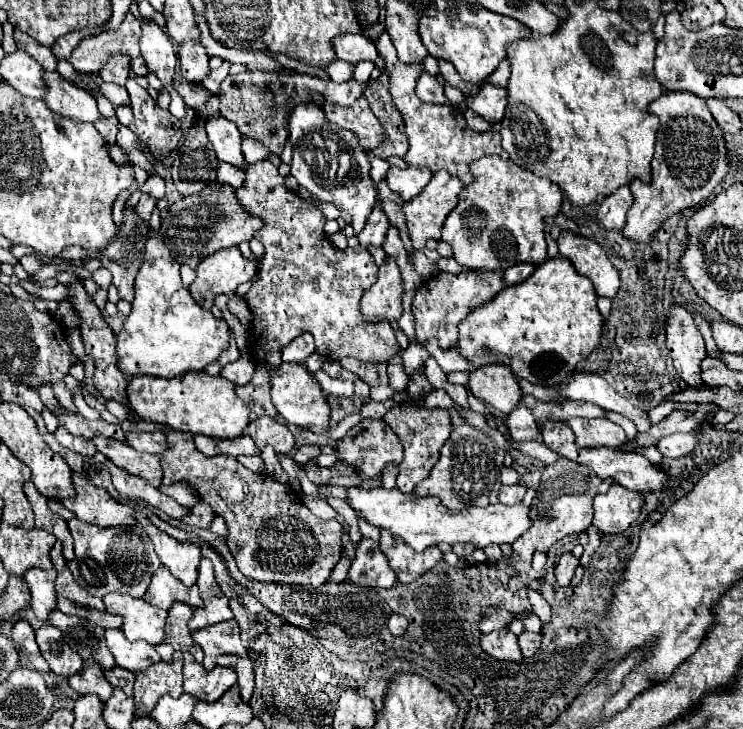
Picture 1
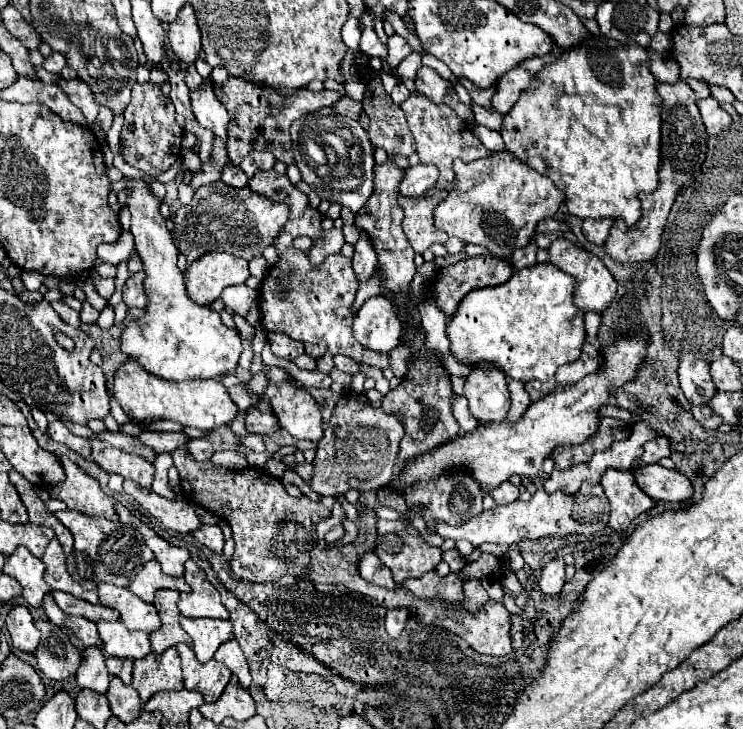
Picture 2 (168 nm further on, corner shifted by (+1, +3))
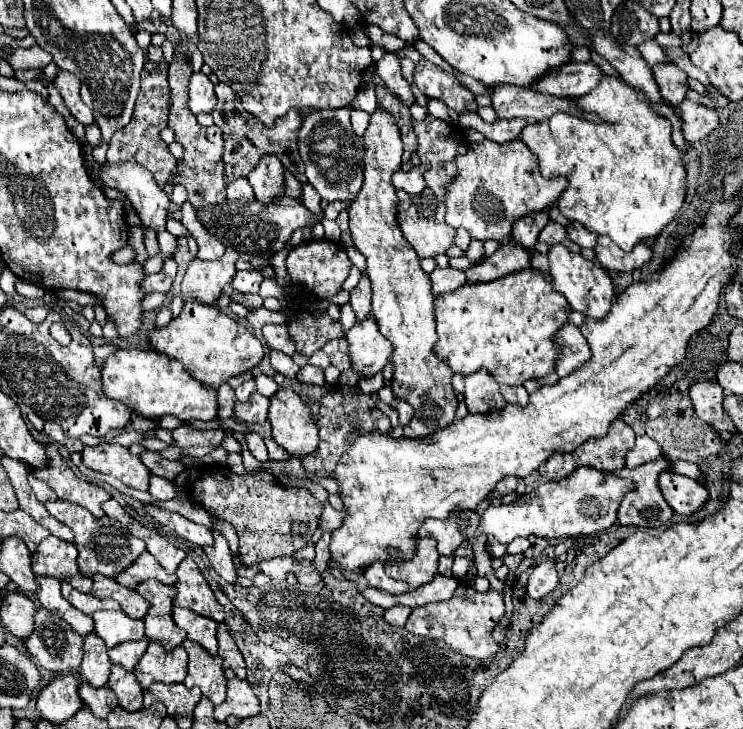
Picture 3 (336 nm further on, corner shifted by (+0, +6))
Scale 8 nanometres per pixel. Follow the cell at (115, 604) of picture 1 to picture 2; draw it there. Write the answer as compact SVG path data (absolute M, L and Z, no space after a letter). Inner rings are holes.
M99 583L97 593L99 593L99 601L105 607L117 609L121 613L121 621L129 629L141 629L147 633L159 629L161 621L159 621L157 609L151 603L145 603L143 599L135 597L129 589L123 589L111 583Z

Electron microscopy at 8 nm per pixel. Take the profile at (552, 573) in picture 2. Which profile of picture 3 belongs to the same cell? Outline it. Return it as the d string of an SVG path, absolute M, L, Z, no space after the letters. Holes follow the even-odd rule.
M542 560L530 574L528 578L528 594L536 600L544 598L558 586L558 572L556 572L556 562L554 560Z

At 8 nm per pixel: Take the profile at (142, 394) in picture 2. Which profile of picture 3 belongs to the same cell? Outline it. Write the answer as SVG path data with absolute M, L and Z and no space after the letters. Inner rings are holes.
M116 350L102 364L102 384L108 398L124 402L132 412L148 420L158 420L162 416L214 420L218 416L218 392L200 386L180 362L172 362L164 358L164 354L152 350Z

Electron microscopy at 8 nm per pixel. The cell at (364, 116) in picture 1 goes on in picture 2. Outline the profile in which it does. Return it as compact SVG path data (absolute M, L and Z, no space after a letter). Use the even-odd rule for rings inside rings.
M343 97L341 101L337 101L335 105L335 111L337 113L341 113L341 115L347 115L347 117L351 117L351 119L359 119L359 113L361 113L361 105L357 103L357 101L353 101L353 99L349 99L349 97Z

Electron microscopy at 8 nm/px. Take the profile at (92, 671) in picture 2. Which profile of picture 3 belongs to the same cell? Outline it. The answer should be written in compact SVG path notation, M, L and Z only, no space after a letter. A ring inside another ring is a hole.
M96 634L84 636L84 658L80 664L80 674L94 688L102 688L108 682L112 662L106 652L108 648L100 636Z

